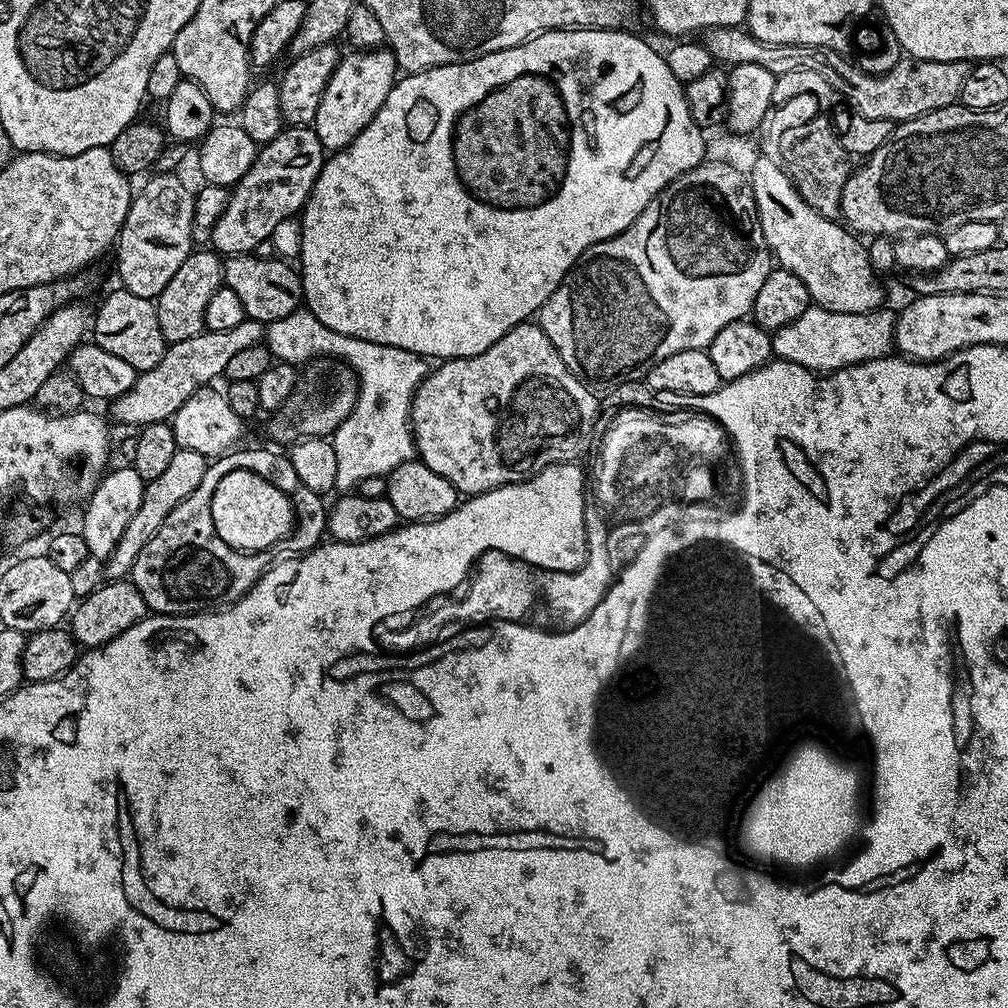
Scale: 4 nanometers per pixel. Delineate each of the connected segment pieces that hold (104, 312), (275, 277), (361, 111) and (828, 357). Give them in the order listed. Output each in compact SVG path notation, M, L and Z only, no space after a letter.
M123 286L117 287L117 292L110 293L101 302L100 309L94 312L90 336L94 343L102 346L102 350L130 362L137 374L154 370L154 366L162 362L166 347L162 326L158 326L155 303L146 298L138 298L138 294L130 294Z
M245 254L230 256L224 260L223 287L234 290L238 298L242 298L245 317L256 320L262 325L278 322L278 318L286 318L286 314L301 311L304 291L299 271L292 268L284 260L267 260L261 254Z
M352 50L336 65L318 102L314 127L325 150L343 150L374 118L398 79L396 59L388 50Z
M811 306L801 317L795 318L788 325L784 325L772 332L772 350L779 359L789 360L798 366L806 366L806 370L817 374L836 372L839 368L861 364L874 358L882 358L893 351L896 338L897 313L877 310L862 314L838 314L834 310Z

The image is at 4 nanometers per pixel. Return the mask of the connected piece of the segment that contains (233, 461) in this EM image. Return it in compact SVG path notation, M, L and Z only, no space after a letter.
M246 446L242 449L244 456L237 456L233 450L209 463L202 482L198 482L198 489L166 516L166 520L150 538L150 542L146 542L142 554L138 554L130 579L153 613L162 616L193 616L195 612L203 612L221 603L219 600L228 588L228 568L220 561L219 554L211 550L213 544L216 544L216 537L210 504L218 482L224 475L238 470L236 464L240 464L240 460L244 460L246 471L252 471L268 480L274 488L278 488L290 498L295 515L295 528L282 544L283 548L289 551L287 553L303 554L321 543L327 531L327 505L324 506L323 497L319 493L303 484L289 455L266 448Z

